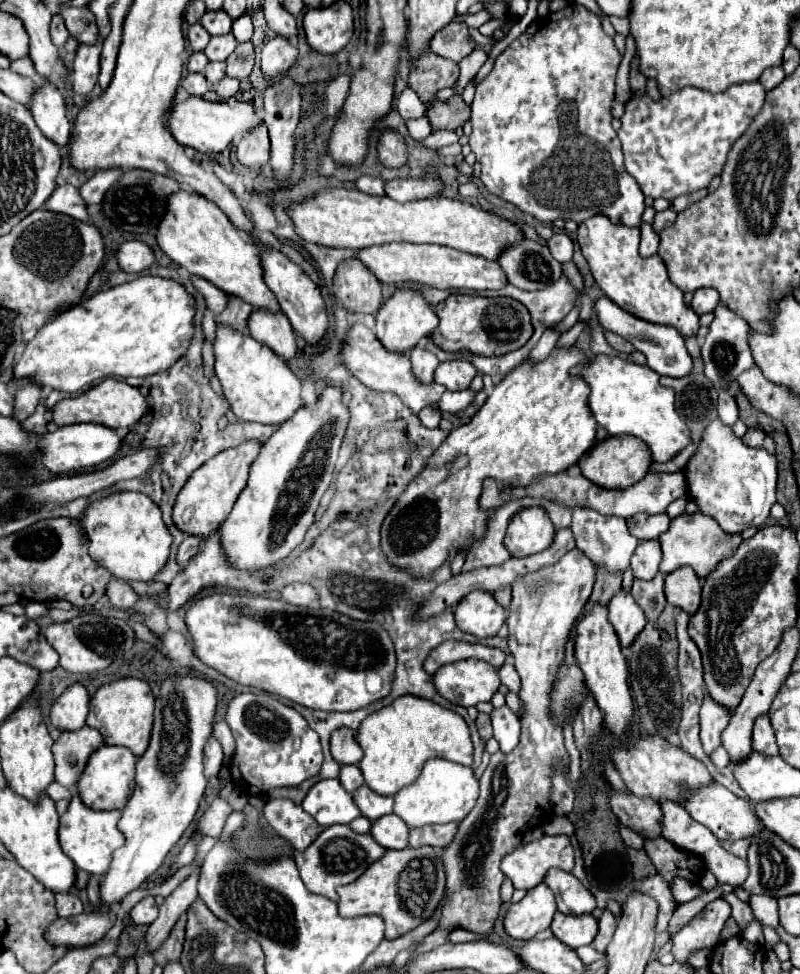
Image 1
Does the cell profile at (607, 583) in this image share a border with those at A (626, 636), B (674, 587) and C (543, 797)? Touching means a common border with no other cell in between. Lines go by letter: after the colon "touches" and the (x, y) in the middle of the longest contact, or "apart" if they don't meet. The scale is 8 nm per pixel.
A: touches (613, 595)
B: apart
C: touches (592, 589)

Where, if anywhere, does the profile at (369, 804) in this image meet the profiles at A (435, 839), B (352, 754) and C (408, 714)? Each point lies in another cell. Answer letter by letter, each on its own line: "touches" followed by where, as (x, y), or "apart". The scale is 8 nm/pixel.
A: apart
B: apart
C: touches (378, 793)

